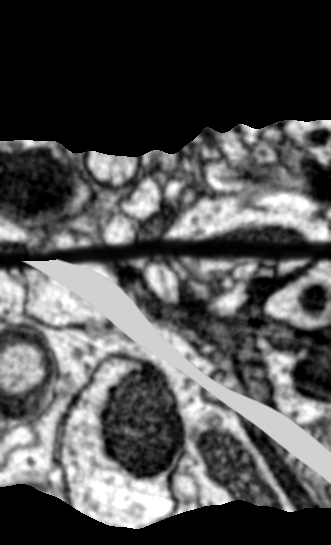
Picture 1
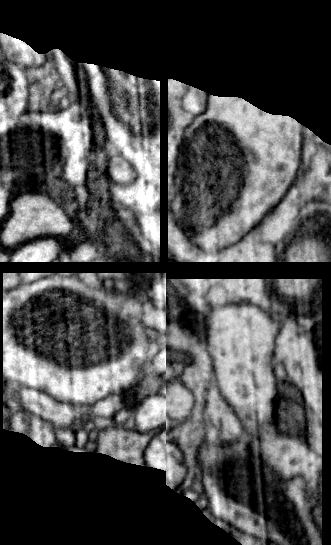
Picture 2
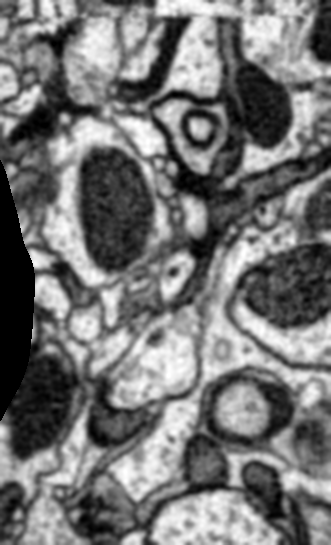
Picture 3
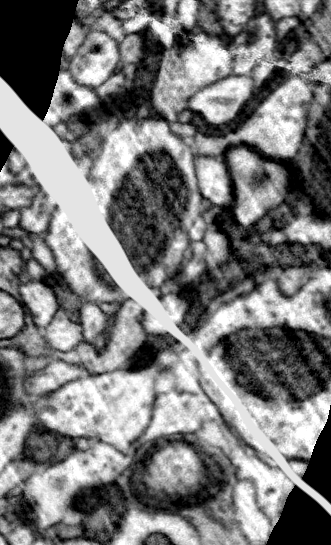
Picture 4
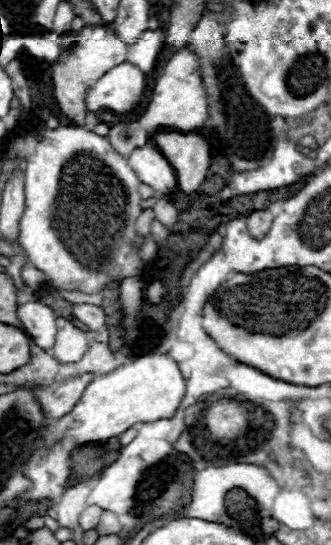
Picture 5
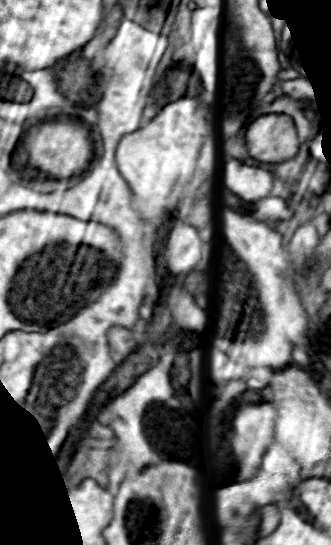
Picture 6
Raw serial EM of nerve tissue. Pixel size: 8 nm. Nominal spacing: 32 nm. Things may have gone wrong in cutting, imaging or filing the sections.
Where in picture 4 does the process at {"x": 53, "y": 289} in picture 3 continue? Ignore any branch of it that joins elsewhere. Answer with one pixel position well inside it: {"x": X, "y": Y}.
{"x": 42, "y": 303}

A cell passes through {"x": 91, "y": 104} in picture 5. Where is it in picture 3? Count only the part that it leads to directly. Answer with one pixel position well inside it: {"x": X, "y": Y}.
{"x": 138, "y": 69}

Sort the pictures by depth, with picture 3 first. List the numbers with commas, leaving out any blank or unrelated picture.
3, 6, 1, 4, 2, 5

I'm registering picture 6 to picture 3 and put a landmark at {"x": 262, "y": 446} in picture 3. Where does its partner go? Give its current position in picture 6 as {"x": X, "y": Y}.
{"x": 24, "y": 120}

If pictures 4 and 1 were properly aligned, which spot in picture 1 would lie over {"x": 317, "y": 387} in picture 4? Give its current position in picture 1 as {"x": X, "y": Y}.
{"x": 135, "y": 465}

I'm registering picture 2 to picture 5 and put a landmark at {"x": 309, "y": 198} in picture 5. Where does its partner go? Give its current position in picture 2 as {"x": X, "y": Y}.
{"x": 110, "y": 113}

